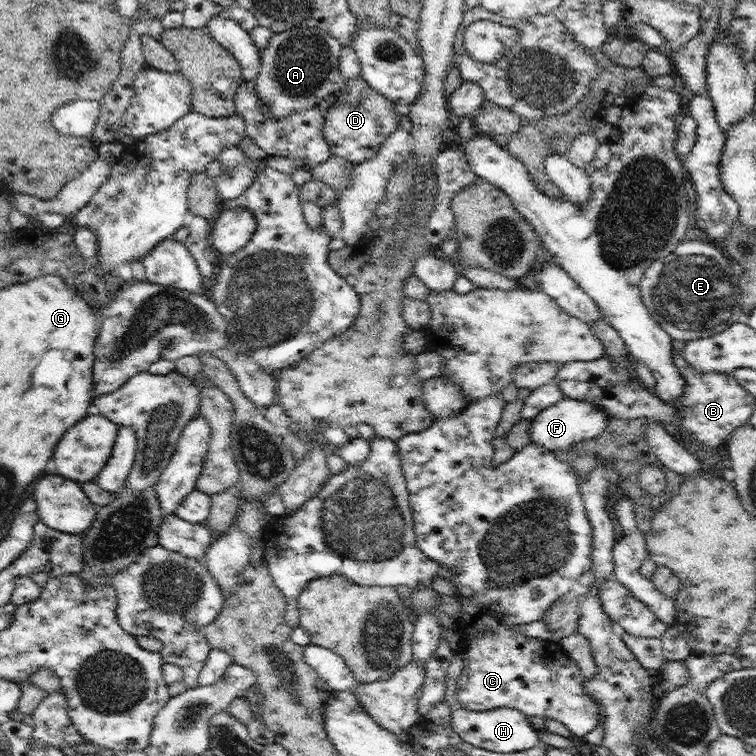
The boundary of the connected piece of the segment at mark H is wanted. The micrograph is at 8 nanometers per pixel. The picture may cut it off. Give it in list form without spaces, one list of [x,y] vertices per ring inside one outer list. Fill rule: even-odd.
[[[454,652],[452,664],[448,667],[445,678],[446,691],[442,701],[446,702],[452,710],[452,727],[464,744],[476,746],[483,750],[490,750],[498,753],[518,753],[522,750],[529,750],[540,743],[539,731],[532,727],[528,718],[520,710],[510,707],[493,708],[490,710],[474,711],[462,706],[458,701],[458,679],[463,668],[463,656]]]

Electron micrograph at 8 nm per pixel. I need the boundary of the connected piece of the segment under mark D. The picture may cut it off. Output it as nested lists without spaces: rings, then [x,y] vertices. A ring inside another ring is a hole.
[[[361,76],[343,79],[337,86],[333,101],[327,110],[322,132],[330,146],[330,152],[354,163],[374,158],[378,154],[378,149],[384,140],[398,130],[401,112],[396,103],[372,89]]]

